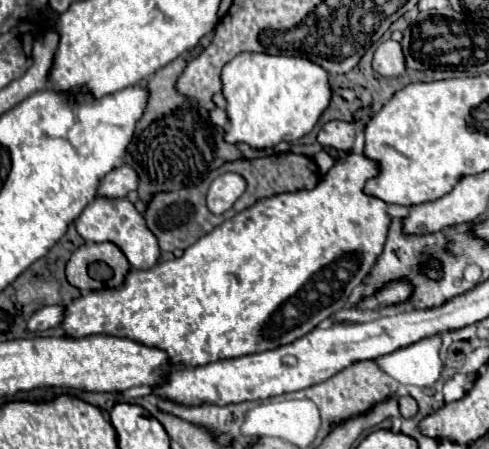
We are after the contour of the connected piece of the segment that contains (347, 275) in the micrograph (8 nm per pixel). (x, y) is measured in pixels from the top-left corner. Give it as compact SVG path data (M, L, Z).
M342 154L340 160L332 166L332 170L326 176L322 176L320 184L314 190L300 190L300 192L292 192L292 194L278 194L272 198L264 198L264 200L256 202L254 206L246 208L244 212L236 214L234 218L222 222L210 234L202 236L196 244L192 244L190 248L184 250L184 256L180 256L172 262L160 262L158 266L154 266L150 270L132 270L120 288L94 290L86 296L72 300L70 306L64 308L64 318L60 322L64 336L86 338L92 334L110 334L110 336L130 338L138 344L164 350L168 354L170 366L202 366L202 364L216 362L218 358L226 360L226 358L238 358L238 356L246 356L246 354L274 350L276 346L284 346L284 344L290 344L290 342L302 338L304 334L314 330L322 320L326 320L330 314L334 314L336 310L340 310L346 304L350 294L362 284L368 270L372 268L372 264L376 262L378 254L384 248L384 240L386 240L386 232L388 232L388 224L390 224L390 216L386 214L386 204L380 202L378 198L364 194L366 180L376 174L378 174L376 162L364 158L364 154Z

